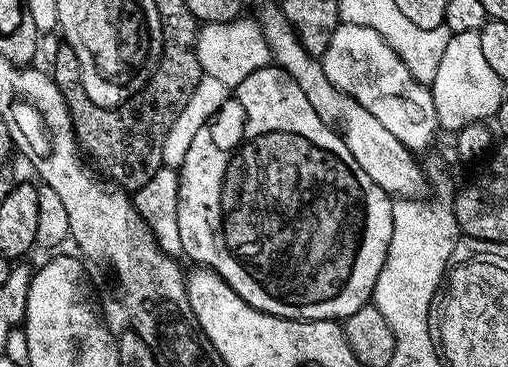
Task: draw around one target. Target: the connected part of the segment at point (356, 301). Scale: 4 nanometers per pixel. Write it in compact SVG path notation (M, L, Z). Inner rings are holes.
M269 65L258 69L234 88L216 118L198 129L178 174L178 234L182 236L184 255L192 258L196 262L193 264L201 268L217 271L228 282L230 289L234 289L234 293L242 297L242 301L262 313L270 313L283 319L333 321L348 319L350 313L358 313L358 309L370 302L372 290L378 281L378 273L382 273L388 256L392 236L393 200L381 187L376 187L374 181L369 180L369 175L360 171L357 163L352 162L350 149L346 149L336 132L321 123L320 118L312 113L310 101L306 101L306 93L298 89L298 85L282 68Z

